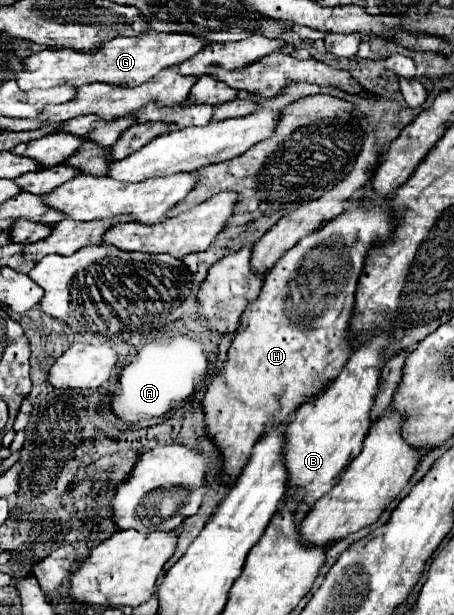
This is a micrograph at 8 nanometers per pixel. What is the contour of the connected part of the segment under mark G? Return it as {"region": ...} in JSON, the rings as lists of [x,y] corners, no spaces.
{"region":[[[147,30],[147,32],[141,32],[139,36],[129,36],[129,38],[119,36],[115,40],[109,40],[107,44],[101,44],[93,52],[73,52],[73,48],[51,48],[23,60],[25,70],[17,74],[17,84],[21,90],[51,88],[63,82],[69,82],[73,86],[83,86],[89,82],[135,86],[151,80],[153,76],[159,74],[159,70],[167,66],[175,66],[189,60],[205,46],[207,42],[191,34],[179,34],[179,32],[167,34],[167,32]]]}

